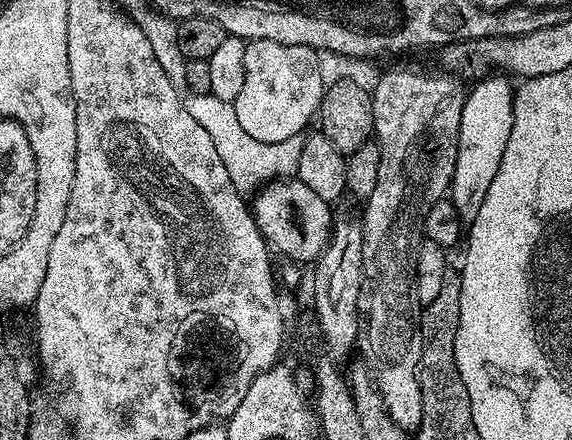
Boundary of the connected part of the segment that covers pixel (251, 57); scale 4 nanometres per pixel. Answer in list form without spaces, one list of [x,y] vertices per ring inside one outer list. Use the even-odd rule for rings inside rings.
[[[270,39],[248,41],[246,44],[246,80],[242,82],[242,91],[238,91],[238,99],[234,102],[238,123],[242,123],[242,131],[246,135],[254,135],[264,143],[285,141],[291,137],[299,137],[308,124],[313,124],[319,114],[320,101],[324,98],[326,80],[320,70],[321,54],[308,45],[287,45],[274,43]]]

